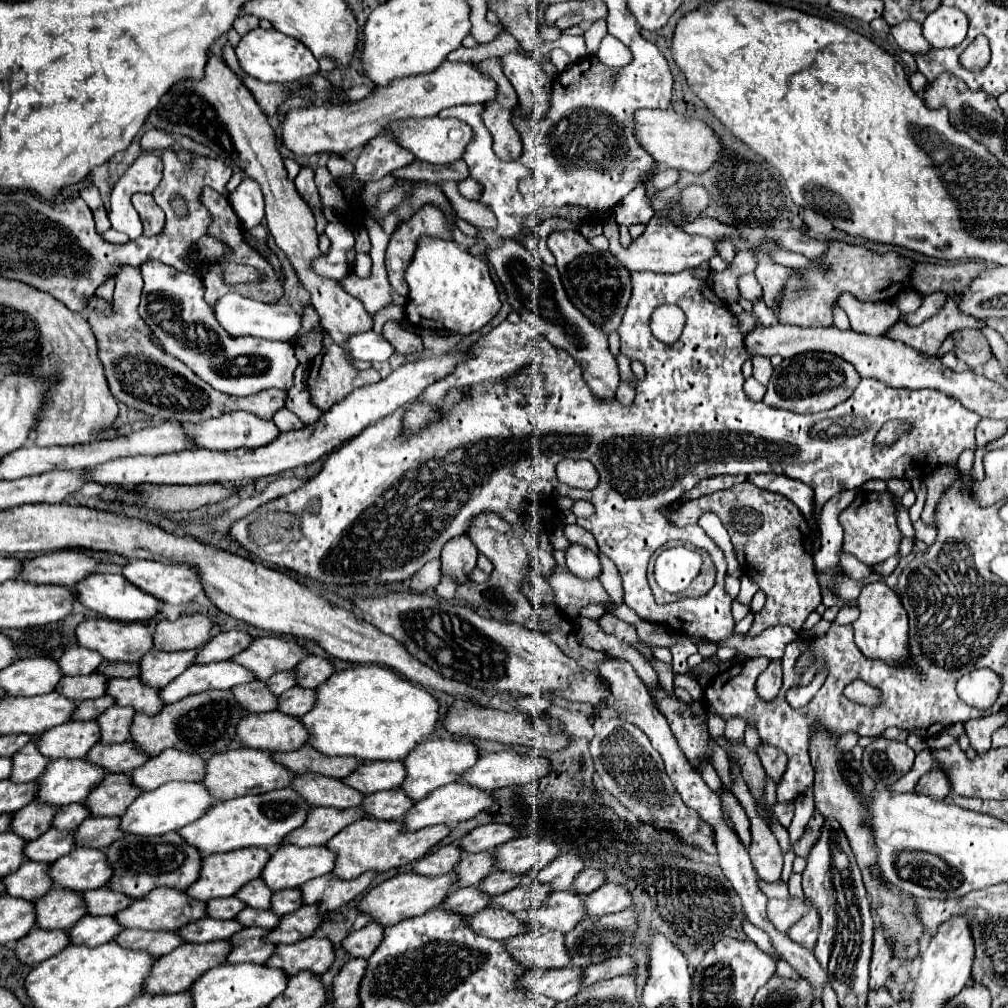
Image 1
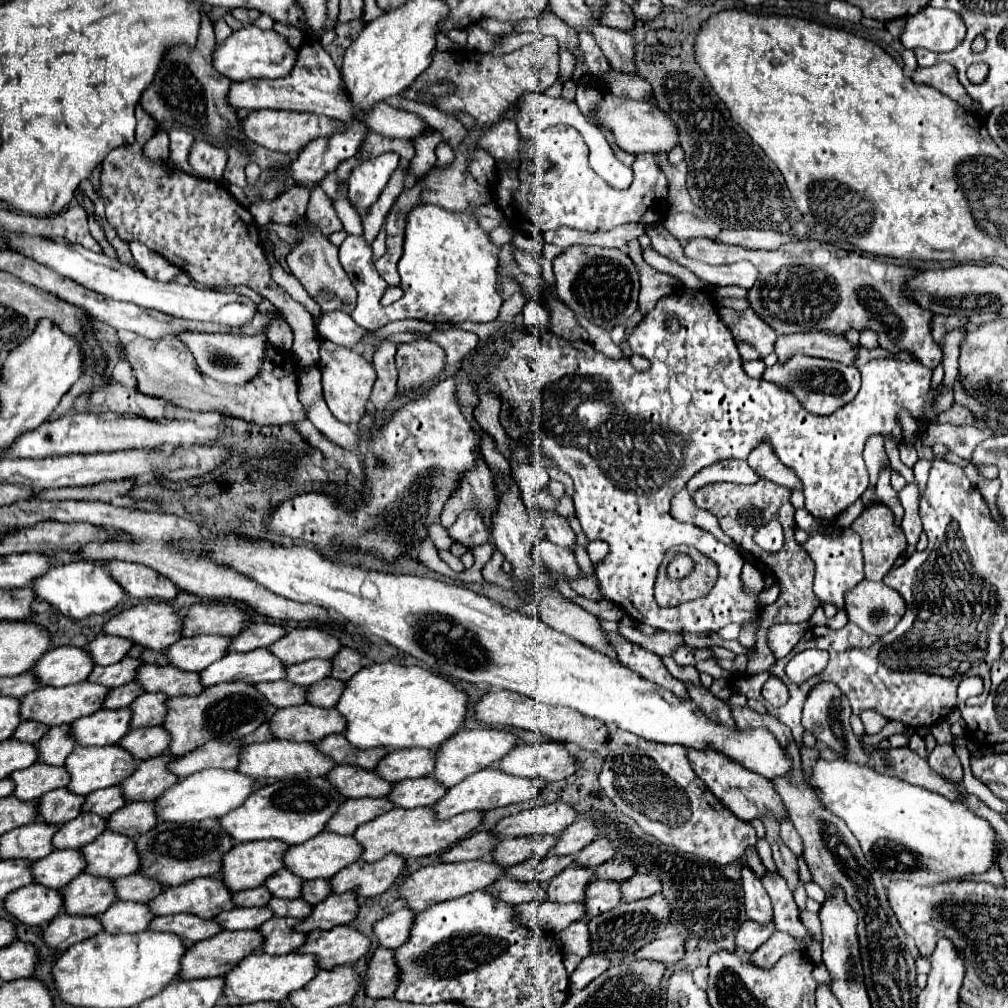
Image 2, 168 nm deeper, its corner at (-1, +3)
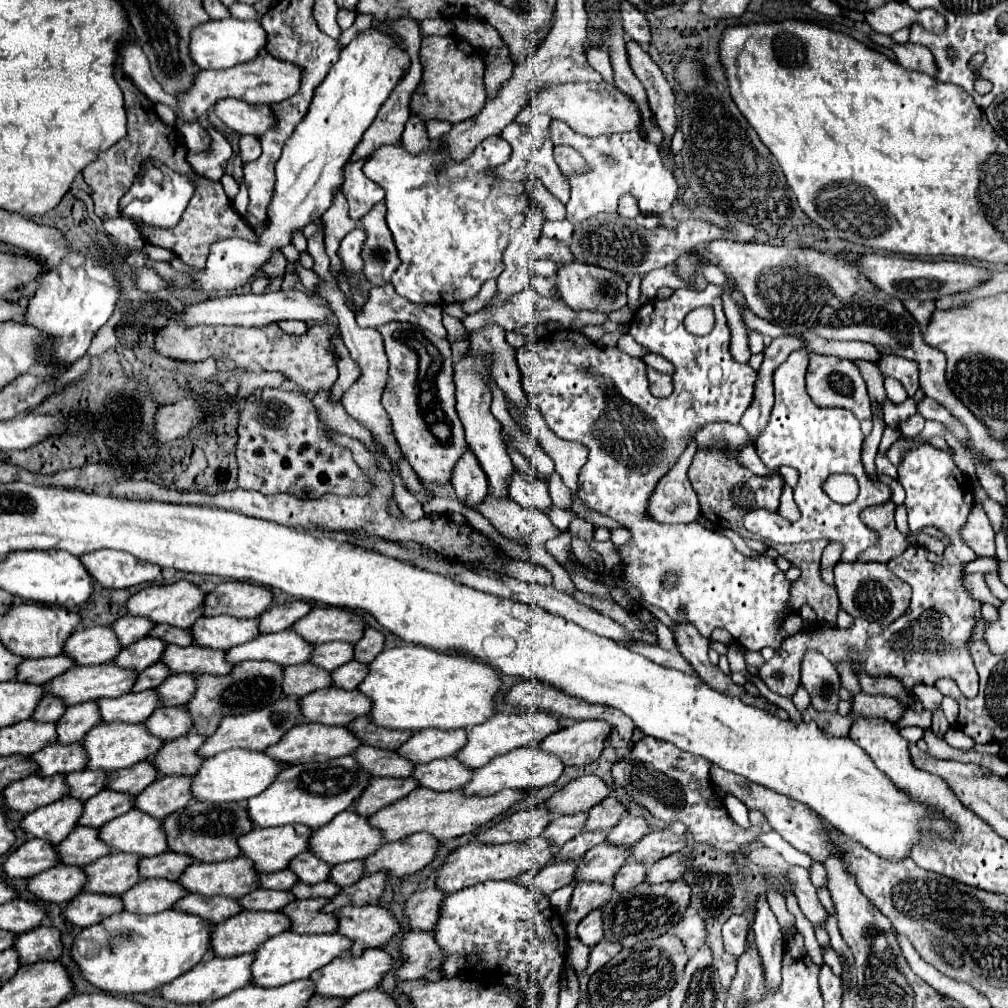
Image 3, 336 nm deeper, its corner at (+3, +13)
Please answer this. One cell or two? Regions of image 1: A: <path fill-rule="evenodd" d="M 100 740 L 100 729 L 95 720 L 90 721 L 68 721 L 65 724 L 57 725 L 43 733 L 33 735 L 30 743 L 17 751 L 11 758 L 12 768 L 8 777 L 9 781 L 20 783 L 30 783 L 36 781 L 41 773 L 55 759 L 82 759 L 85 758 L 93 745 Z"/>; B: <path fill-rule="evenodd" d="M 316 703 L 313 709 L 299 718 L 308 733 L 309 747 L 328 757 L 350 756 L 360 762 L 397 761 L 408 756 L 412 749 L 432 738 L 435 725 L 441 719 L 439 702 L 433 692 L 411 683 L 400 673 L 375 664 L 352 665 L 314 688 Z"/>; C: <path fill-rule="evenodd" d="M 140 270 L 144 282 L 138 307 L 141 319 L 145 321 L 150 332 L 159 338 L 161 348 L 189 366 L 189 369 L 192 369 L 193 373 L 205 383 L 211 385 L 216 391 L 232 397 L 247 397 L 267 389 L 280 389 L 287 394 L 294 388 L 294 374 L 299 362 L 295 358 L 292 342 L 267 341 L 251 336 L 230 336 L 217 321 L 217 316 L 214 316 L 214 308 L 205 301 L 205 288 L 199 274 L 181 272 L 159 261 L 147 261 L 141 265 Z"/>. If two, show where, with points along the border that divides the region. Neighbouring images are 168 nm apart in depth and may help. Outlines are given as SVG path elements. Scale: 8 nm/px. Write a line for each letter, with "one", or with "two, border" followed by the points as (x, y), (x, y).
A: two, border (30, 742), (39, 751), (49, 760)
B: one
C: one

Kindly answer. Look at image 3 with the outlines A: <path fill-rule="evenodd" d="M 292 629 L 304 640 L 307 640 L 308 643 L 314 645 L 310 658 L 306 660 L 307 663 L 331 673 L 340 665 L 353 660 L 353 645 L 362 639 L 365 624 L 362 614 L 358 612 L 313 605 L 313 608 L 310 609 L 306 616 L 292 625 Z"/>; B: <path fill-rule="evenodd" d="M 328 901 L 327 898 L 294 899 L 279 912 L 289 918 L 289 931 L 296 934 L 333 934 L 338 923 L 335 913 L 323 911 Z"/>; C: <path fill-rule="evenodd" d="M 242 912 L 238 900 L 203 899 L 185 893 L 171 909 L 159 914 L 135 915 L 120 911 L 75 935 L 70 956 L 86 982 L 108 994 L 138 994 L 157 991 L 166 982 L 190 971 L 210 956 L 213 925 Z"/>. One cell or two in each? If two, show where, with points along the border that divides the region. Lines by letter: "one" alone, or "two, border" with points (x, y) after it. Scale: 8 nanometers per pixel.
A: two, border (314, 645), (332, 640), (347, 642), (352, 645)
B: one
C: two, border (171, 909), (193, 913), (212, 925)

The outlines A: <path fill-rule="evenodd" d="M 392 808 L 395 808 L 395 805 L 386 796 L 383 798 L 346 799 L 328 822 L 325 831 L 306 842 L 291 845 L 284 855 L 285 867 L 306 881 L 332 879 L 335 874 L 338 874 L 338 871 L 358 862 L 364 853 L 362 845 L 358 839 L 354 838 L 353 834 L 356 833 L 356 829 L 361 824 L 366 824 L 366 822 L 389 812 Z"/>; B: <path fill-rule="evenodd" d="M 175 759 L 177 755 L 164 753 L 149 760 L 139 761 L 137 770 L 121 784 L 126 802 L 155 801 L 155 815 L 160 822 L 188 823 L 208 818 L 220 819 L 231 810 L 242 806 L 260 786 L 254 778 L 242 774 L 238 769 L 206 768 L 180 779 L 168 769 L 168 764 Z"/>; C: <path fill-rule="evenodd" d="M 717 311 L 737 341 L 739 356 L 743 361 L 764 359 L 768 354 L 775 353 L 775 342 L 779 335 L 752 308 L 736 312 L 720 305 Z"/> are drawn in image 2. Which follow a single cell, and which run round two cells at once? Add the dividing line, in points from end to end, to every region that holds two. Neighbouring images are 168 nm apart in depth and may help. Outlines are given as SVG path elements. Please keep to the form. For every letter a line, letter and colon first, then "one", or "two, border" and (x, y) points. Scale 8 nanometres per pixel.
A: two, border (325, 831), (339, 833), (353, 835)
B: two, border (180, 779), (167, 789), (154, 800)
C: two, border (737, 341), (744, 340), (750, 344), (761, 358)

